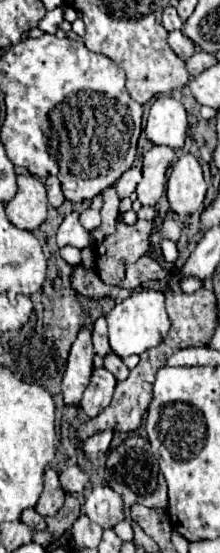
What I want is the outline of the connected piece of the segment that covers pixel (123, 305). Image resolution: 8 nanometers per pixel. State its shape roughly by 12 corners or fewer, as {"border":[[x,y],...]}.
{"border":[[134,292],[108,314],[120,358],[158,346],[170,320],[164,292]]}

